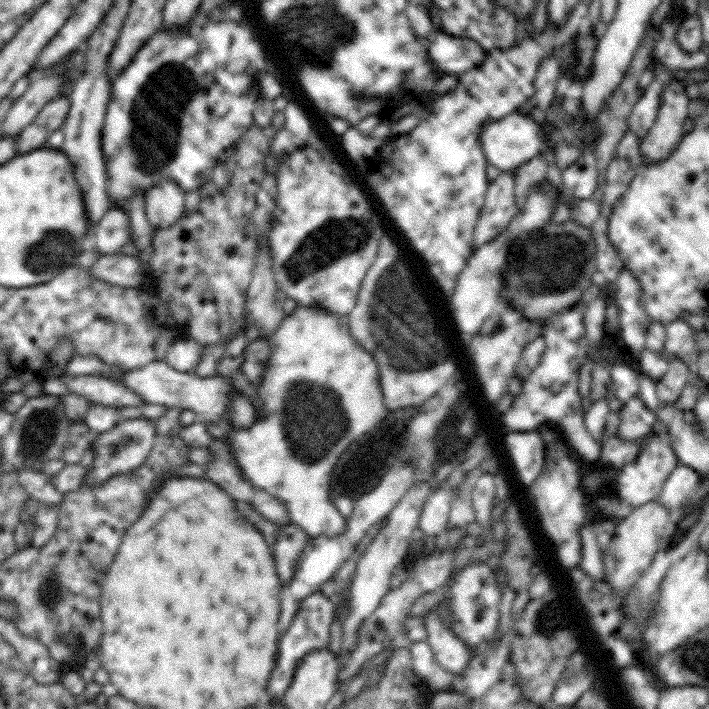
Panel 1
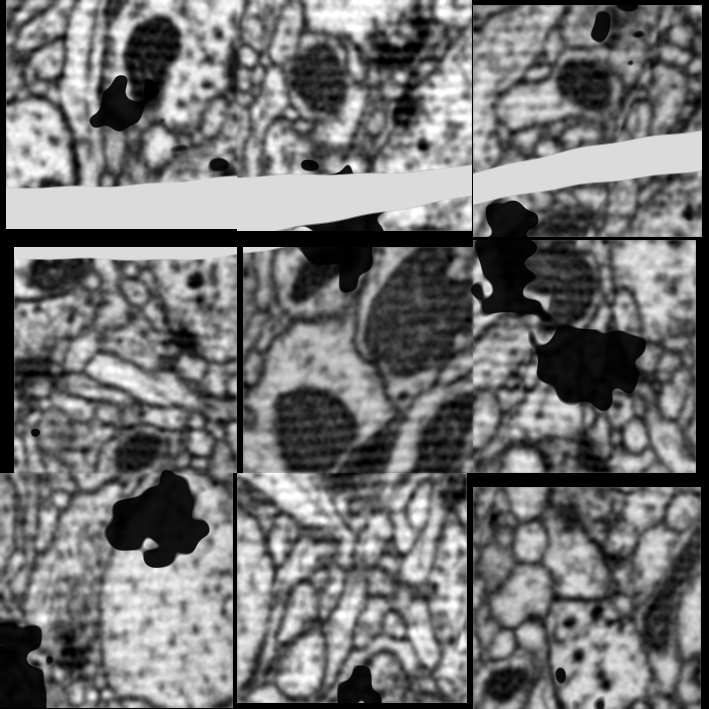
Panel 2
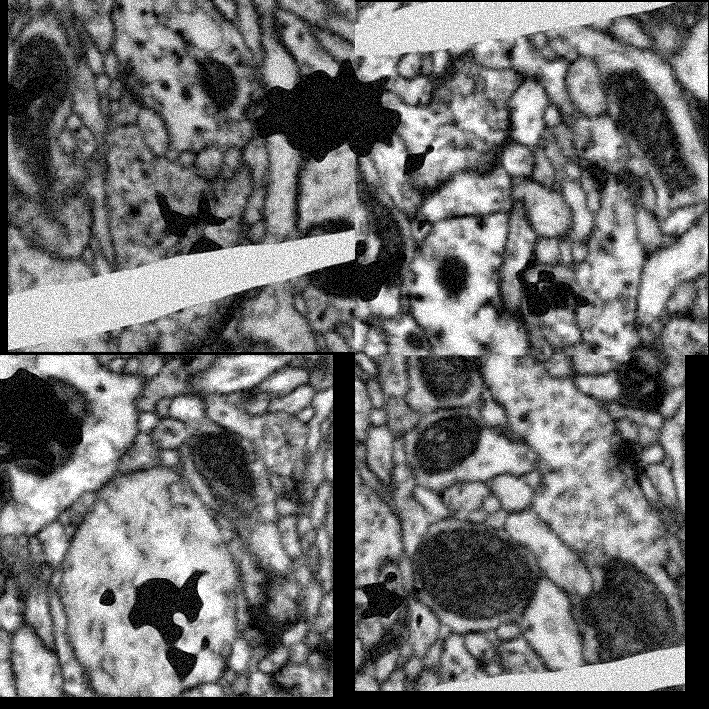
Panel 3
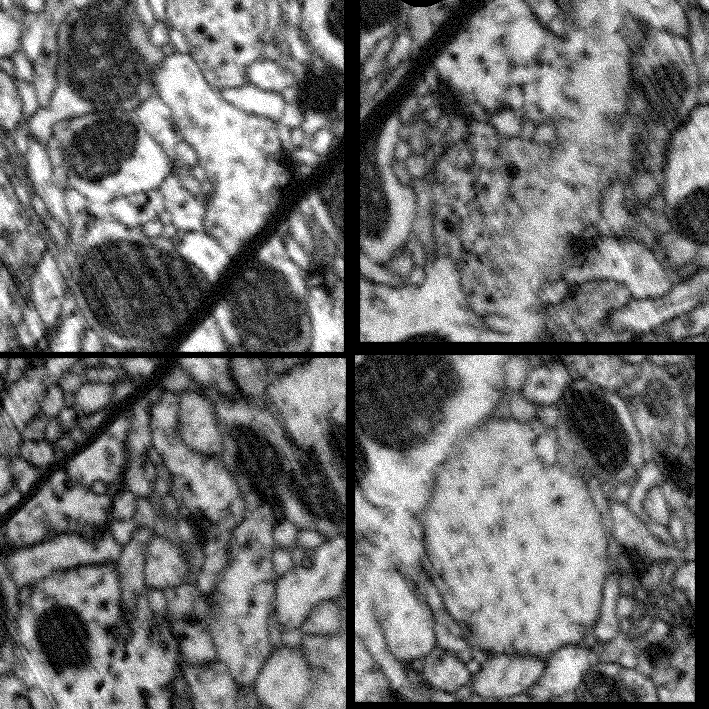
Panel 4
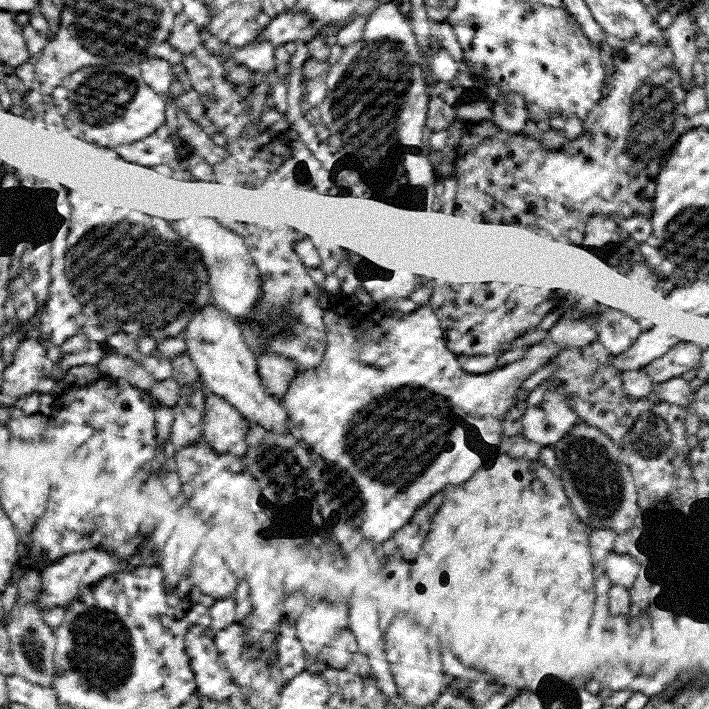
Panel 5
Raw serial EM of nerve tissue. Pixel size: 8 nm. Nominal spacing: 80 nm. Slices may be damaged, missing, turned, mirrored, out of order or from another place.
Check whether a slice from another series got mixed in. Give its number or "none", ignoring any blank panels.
none

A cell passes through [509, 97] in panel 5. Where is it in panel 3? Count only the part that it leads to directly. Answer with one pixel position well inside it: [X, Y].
[152, 126]

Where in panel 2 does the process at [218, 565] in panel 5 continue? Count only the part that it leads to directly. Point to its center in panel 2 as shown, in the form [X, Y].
[528, 593]

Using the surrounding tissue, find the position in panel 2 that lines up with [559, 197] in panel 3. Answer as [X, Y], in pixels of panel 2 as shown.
[493, 581]

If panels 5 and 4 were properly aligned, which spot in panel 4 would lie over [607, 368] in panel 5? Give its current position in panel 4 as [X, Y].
[634, 318]

